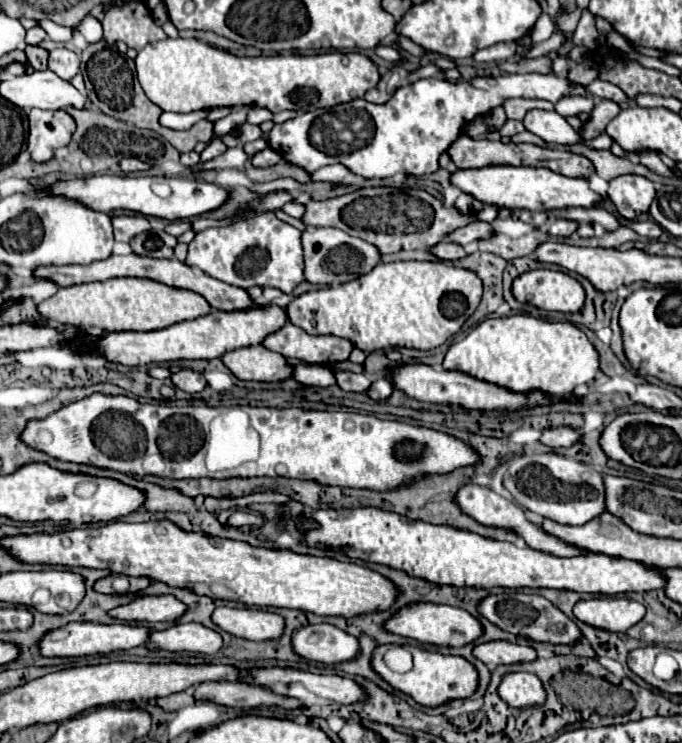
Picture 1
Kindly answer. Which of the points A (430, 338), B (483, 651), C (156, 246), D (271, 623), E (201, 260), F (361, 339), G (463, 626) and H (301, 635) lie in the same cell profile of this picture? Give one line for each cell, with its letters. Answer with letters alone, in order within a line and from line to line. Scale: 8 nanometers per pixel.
A F
B
C
D
E
G
H

